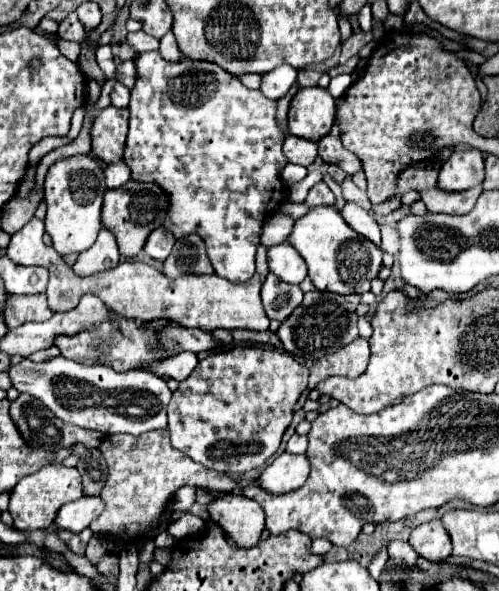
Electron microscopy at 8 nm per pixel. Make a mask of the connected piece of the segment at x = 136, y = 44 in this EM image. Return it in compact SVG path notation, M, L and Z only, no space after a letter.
M136 31L136 33L128 33L126 41L130 47L134 47L138 53L142 51L154 51L158 49L158 39L152 35L146 35L144 31Z

